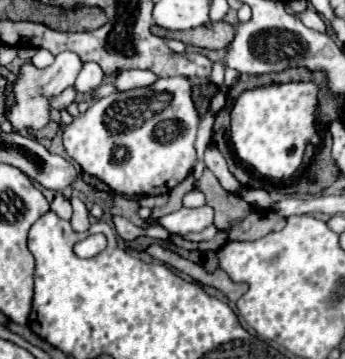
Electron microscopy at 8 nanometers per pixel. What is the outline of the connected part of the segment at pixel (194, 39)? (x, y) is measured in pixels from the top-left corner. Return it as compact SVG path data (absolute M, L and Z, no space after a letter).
M218 21L218 23L208 23L206 25L200 25L196 29L188 29L188 31L168 31L168 29L162 29L158 25L152 25L152 31L154 35L158 37L164 37L164 39L178 39L186 45L194 45L194 47L206 47L206 49L226 49L236 31L230 23L226 21Z

